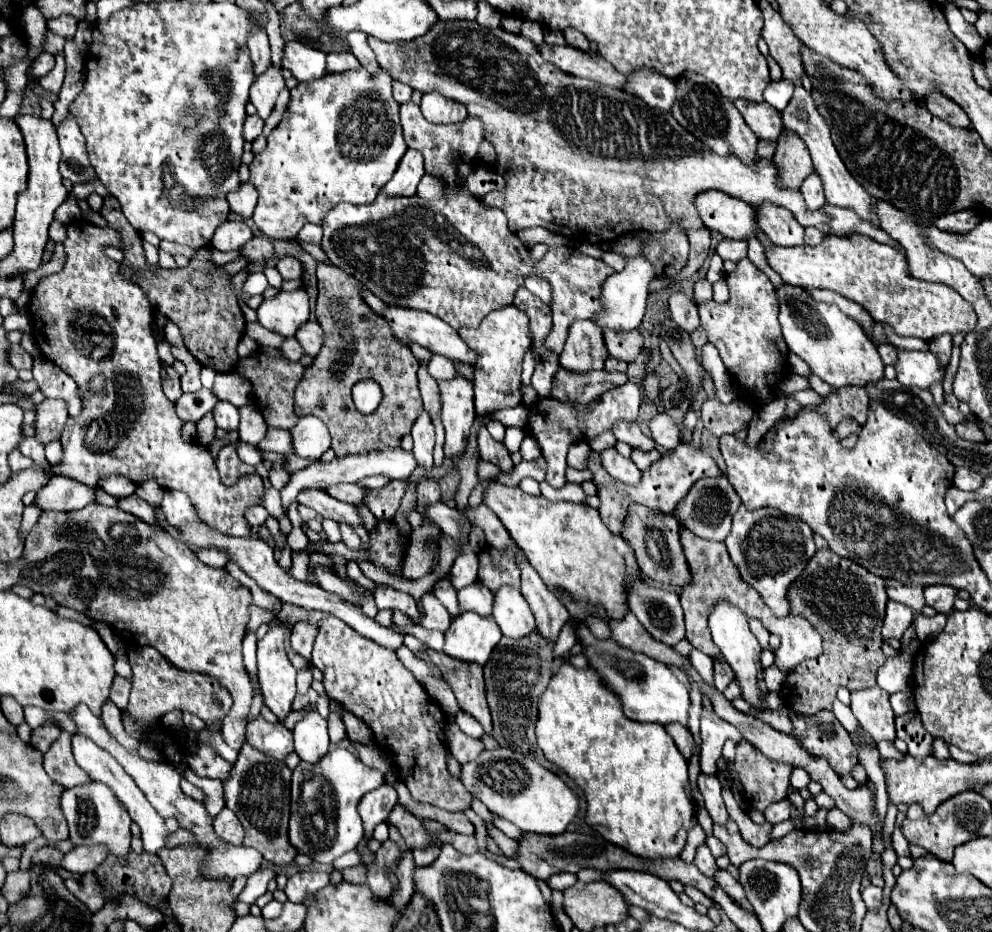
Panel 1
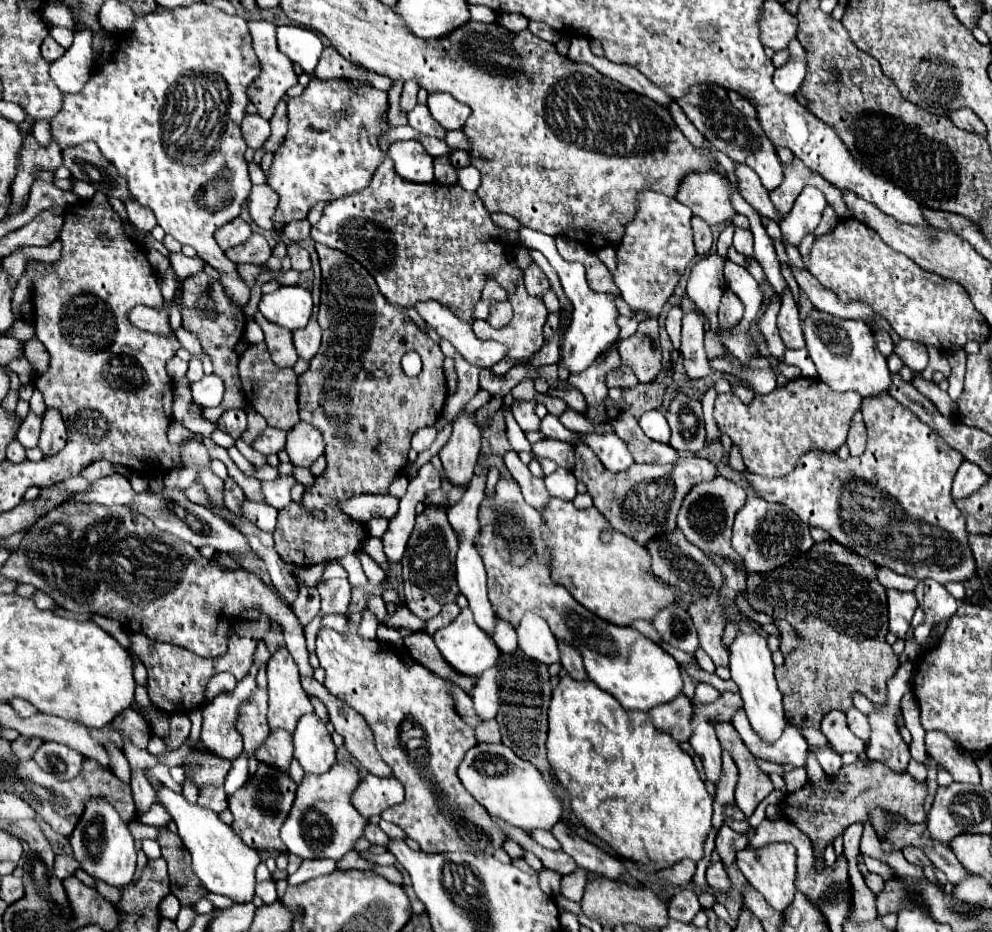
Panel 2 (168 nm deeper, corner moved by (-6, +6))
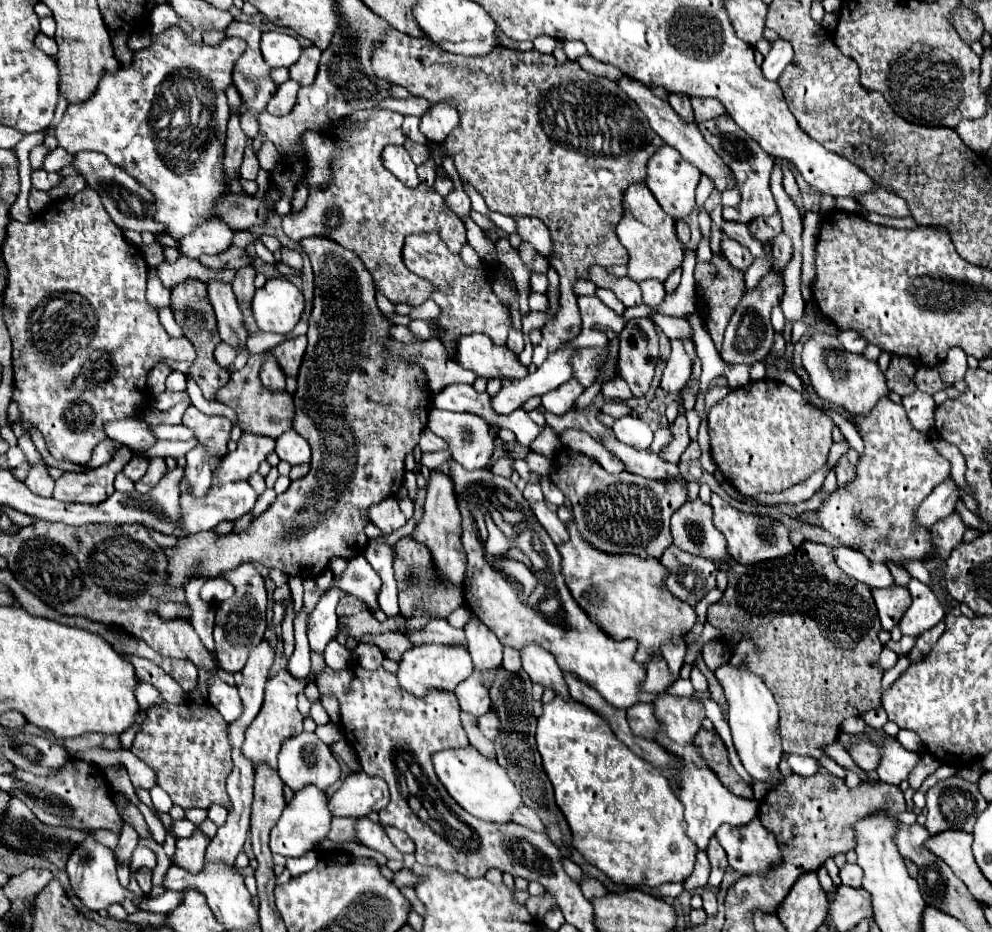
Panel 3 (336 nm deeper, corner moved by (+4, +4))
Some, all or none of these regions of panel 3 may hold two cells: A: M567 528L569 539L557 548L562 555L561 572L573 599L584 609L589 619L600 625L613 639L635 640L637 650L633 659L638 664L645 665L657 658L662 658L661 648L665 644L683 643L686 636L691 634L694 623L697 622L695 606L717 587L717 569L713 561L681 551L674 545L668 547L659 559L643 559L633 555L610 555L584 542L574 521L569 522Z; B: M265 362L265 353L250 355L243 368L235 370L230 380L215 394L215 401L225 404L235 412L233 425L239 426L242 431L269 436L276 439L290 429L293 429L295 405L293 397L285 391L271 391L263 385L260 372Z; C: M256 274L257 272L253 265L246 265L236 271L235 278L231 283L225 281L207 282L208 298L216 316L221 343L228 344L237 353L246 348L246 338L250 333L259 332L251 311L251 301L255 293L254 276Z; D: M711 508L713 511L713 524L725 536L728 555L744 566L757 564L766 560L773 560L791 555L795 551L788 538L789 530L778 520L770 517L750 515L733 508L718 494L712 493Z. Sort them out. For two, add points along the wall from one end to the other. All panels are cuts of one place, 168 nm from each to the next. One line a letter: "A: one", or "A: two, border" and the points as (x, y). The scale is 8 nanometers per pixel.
A: two, border (659, 559), (668, 573), (664, 578), (664, 585), (673, 595), (694, 607)
B: one
C: two, border (231, 283), (233, 294), (245, 324), (251, 332)
D: one

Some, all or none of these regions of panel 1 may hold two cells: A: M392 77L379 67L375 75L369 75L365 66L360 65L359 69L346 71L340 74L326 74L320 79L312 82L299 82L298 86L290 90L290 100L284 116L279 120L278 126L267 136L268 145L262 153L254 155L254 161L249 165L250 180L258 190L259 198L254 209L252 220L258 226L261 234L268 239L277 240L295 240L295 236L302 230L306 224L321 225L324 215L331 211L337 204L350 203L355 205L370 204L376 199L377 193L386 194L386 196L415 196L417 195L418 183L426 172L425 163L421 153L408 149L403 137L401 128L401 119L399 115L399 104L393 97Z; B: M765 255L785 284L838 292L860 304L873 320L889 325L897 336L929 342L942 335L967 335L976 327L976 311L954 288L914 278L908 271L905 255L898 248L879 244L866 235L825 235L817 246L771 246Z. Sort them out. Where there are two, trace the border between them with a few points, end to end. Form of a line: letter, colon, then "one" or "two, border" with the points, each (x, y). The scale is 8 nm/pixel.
A: two, border (408, 149), (399, 158), (391, 178), (380, 189), (381, 192)
B: one

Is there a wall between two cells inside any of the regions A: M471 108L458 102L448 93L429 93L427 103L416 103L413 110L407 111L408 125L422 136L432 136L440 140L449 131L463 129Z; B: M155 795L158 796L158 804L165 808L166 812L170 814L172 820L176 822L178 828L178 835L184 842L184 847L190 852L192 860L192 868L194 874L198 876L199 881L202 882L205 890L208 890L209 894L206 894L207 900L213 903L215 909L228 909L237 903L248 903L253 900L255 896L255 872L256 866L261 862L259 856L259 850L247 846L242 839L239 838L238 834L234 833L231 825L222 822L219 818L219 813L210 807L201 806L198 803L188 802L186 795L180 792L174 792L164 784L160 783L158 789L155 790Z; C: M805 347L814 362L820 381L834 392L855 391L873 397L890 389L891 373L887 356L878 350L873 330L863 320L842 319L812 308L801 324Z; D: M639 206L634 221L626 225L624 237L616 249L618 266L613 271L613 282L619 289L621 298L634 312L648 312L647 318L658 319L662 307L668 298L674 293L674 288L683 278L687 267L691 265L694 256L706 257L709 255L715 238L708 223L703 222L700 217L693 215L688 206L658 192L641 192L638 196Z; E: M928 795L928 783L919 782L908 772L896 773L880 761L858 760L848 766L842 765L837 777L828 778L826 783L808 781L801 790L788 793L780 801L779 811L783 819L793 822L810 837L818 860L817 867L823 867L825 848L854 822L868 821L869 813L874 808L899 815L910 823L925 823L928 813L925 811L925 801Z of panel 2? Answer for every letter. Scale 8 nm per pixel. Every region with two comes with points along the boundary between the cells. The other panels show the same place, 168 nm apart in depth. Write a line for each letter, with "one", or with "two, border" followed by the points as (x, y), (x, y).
A: two, border (427, 103), (426, 105), (431, 116), (447, 131)
B: two, border (209, 893), (227, 895), (236, 903)
C: one
D: two, border (693, 215), (690, 218), (690, 225), (696, 254)
E: one

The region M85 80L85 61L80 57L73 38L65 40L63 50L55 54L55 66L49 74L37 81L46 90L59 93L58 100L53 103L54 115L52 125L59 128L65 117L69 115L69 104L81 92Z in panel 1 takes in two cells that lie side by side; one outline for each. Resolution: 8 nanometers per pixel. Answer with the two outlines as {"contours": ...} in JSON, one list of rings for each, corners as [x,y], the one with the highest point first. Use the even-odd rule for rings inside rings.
{"contours":[[[[73,38],[65,40],[63,52],[66,60],[65,77],[59,98],[53,103],[55,111],[51,119],[55,129],[59,128],[65,117],[68,117],[69,104],[81,92],[85,80],[85,61],[80,57],[80,51]]],[[[60,50],[55,54],[55,66],[49,74],[46,74],[43,78],[37,79],[37,81],[46,90],[52,91],[54,93],[59,93],[63,80],[65,77],[66,70],[66,60],[63,50]]]]}

